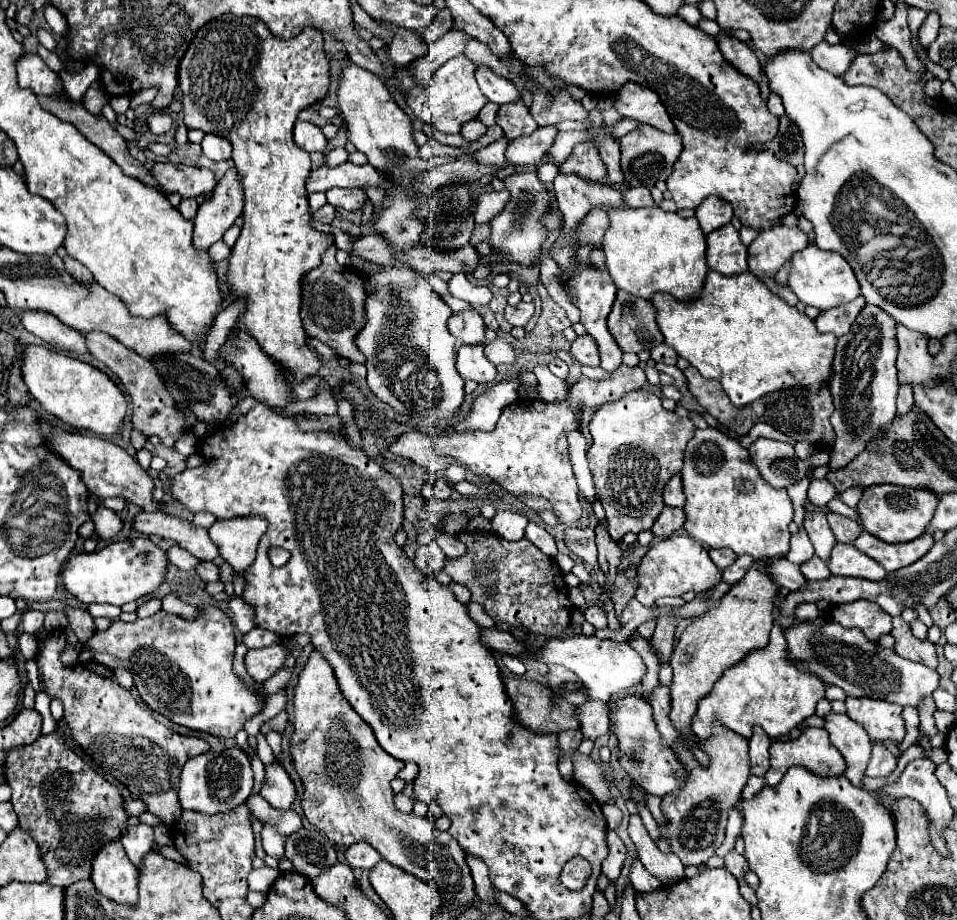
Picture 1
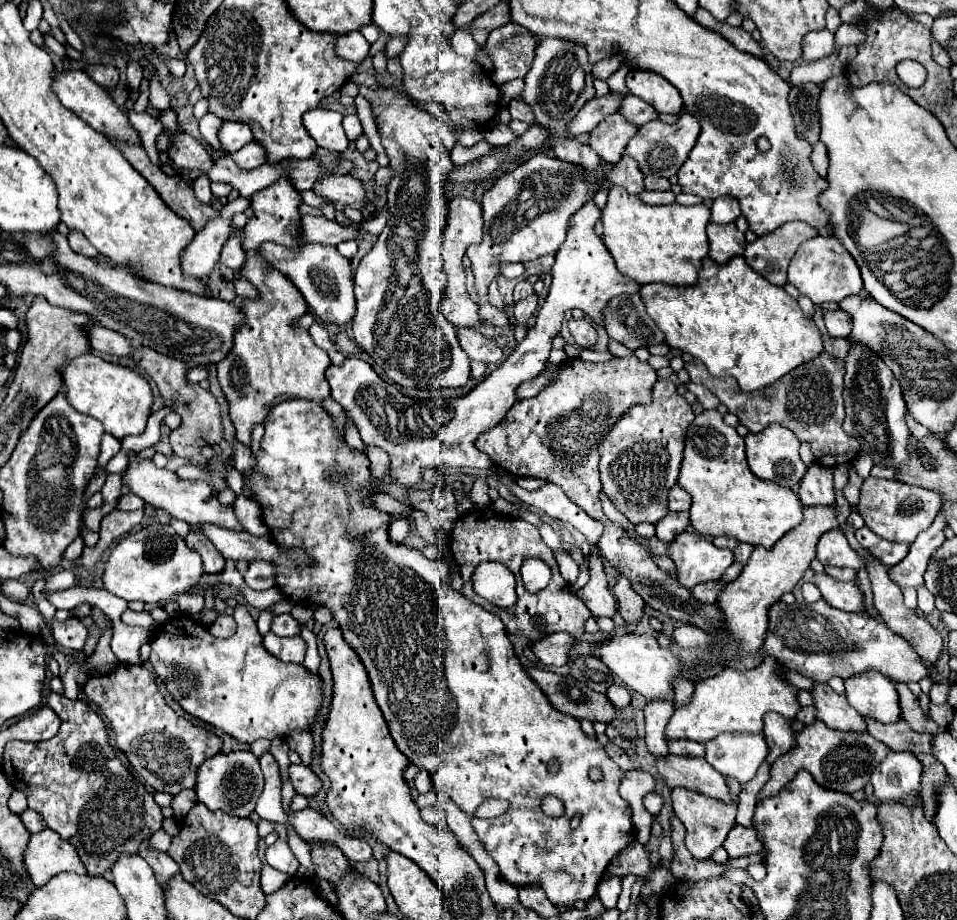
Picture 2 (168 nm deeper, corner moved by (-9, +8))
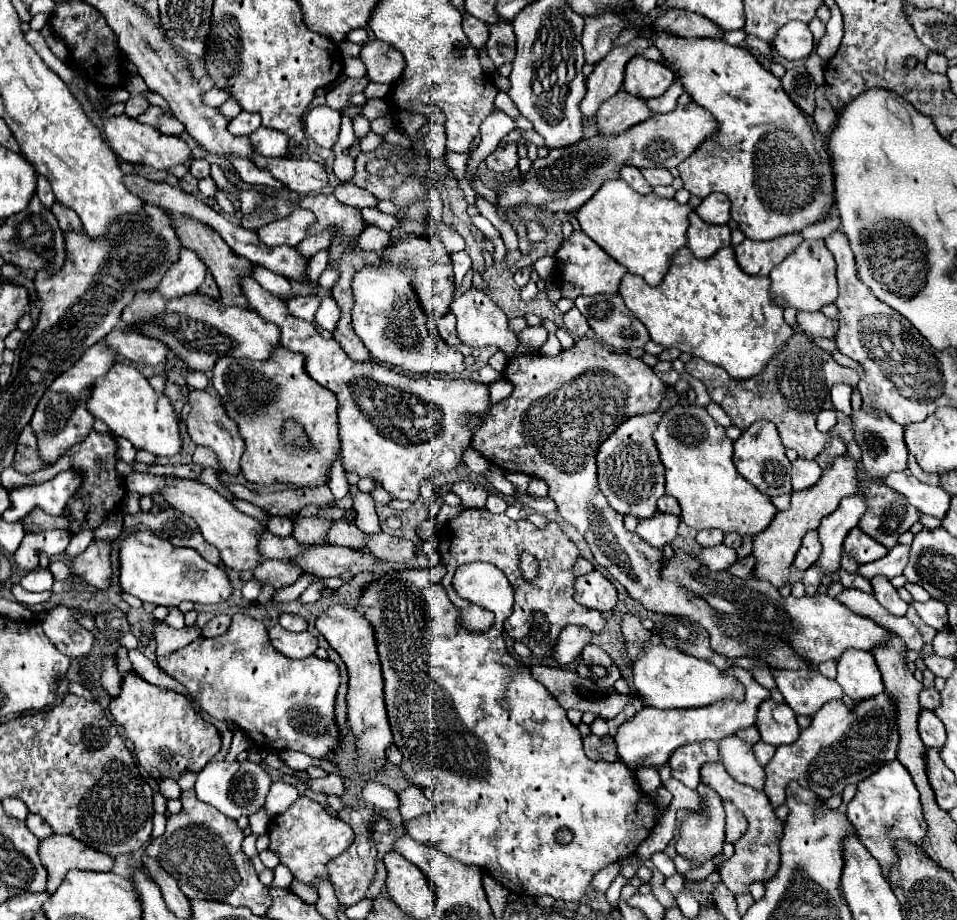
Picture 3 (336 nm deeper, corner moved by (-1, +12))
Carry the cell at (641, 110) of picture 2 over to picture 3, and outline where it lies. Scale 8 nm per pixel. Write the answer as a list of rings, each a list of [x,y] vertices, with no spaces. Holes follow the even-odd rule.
[[[674,80],[674,84],[668,88],[666,94],[662,94],[662,96],[658,96],[658,98],[652,98],[652,100],[646,100],[646,104],[648,104],[648,108],[650,108],[654,114],[668,114],[668,112],[672,112],[672,110],[676,108],[676,100],[678,100],[678,96],[680,96],[682,92],[684,92],[684,90],[682,90],[680,80]]]

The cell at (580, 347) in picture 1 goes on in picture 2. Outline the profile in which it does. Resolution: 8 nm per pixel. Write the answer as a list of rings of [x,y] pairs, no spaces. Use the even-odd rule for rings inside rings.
[[[580,318],[580,320],[570,320],[568,322],[568,328],[570,328],[570,334],[574,336],[574,342],[580,346],[580,348],[592,348],[596,344],[596,330],[592,326],[590,320],[586,318]]]

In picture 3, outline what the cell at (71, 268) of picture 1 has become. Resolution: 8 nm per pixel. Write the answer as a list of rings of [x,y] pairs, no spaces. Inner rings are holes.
[[[58,202],[52,206],[52,214],[56,216],[62,232],[76,232],[76,234],[82,234],[84,228],[82,228],[82,222],[78,218],[78,214],[70,208],[62,208]]]

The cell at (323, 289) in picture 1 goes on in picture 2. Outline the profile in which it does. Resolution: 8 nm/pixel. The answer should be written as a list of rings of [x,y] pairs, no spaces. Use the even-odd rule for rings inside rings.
[[[274,242],[260,246],[260,256],[266,258],[276,270],[290,278],[290,282],[302,292],[304,300],[312,312],[326,324],[346,324],[354,318],[356,300],[354,300],[354,280],[348,258],[340,256],[336,246],[324,244],[302,244],[300,248],[286,248]]]

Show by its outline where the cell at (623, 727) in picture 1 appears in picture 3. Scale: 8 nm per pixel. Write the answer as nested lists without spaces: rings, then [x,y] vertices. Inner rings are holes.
[[[720,762],[702,764],[700,782],[710,786],[722,800],[732,802],[740,812],[744,812],[744,816],[746,816],[746,820],[750,824],[746,836],[742,836],[742,840],[738,840],[738,844],[734,844],[734,848],[736,848],[734,856],[728,862],[724,862],[722,868],[720,868],[720,876],[722,876],[722,880],[724,880],[728,890],[732,890],[734,894],[748,894],[748,886],[752,882],[756,882],[756,880],[764,882],[764,880],[772,878],[774,872],[778,870],[778,864],[780,864],[778,840],[782,838],[784,822],[780,822],[774,816],[774,808],[768,802],[768,796],[764,792],[736,782],[728,772],[724,772]]]

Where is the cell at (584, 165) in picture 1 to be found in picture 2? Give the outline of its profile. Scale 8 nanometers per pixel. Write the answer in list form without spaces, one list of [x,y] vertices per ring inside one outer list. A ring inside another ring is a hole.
[[[620,112],[606,116],[592,132],[590,132],[590,146],[606,164],[616,164],[622,158],[622,150],[634,138],[638,128],[626,122]]]

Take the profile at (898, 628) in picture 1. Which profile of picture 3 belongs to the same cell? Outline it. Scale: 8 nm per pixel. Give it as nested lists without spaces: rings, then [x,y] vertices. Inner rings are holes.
[[[874,576],[870,580],[872,584],[872,594],[874,598],[894,616],[906,616],[906,610],[908,610],[908,604],[898,596],[896,588],[890,584],[890,580],[886,580],[884,576]]]

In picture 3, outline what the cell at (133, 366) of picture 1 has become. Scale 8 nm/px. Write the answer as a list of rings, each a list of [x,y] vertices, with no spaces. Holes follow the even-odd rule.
[[[204,390],[200,392],[190,392],[188,394],[188,404],[192,406],[190,416],[188,416],[188,436],[196,446],[208,446],[218,454],[220,468],[230,474],[238,474],[240,470],[240,456],[242,456],[242,438],[238,436],[236,424],[228,418],[224,406],[220,400]]]

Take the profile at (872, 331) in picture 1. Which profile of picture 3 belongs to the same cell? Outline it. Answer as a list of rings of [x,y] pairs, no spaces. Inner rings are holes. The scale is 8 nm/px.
[[[858,410],[852,412],[852,430],[858,446],[862,448],[862,464],[872,478],[886,478],[892,472],[904,472],[908,448],[904,442],[904,426],[894,424],[890,416],[882,410]]]

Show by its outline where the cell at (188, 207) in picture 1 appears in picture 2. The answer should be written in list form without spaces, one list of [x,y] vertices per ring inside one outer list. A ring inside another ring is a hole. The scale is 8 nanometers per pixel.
[[[200,176],[196,182],[194,182],[194,192],[196,192],[196,198],[200,202],[212,202],[212,190],[210,190],[210,178],[208,176]]]

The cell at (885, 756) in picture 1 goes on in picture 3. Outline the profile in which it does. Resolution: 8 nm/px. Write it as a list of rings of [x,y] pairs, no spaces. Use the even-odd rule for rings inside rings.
[[[898,760],[886,762],[878,772],[858,782],[858,792],[854,800],[848,804],[846,816],[854,824],[860,842],[868,848],[868,852],[874,858],[880,860],[886,878],[888,878],[888,868],[896,858],[894,852],[896,838],[908,838],[910,842],[922,846],[922,838],[926,836],[926,822],[922,818],[920,794],[910,778],[910,772]]]

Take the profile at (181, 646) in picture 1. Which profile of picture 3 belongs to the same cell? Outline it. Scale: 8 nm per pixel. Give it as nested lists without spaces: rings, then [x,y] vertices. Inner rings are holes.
[[[234,614],[224,636],[200,636],[172,654],[158,656],[156,662],[162,672],[186,686],[190,700],[194,700],[206,714],[222,722],[232,722],[258,746],[274,746],[274,752],[292,748],[314,758],[324,758],[338,744],[338,730],[334,726],[334,698],[340,684],[340,674],[336,664],[316,656],[302,660],[282,656],[266,638],[266,626],[260,620],[254,620],[246,614]]]

